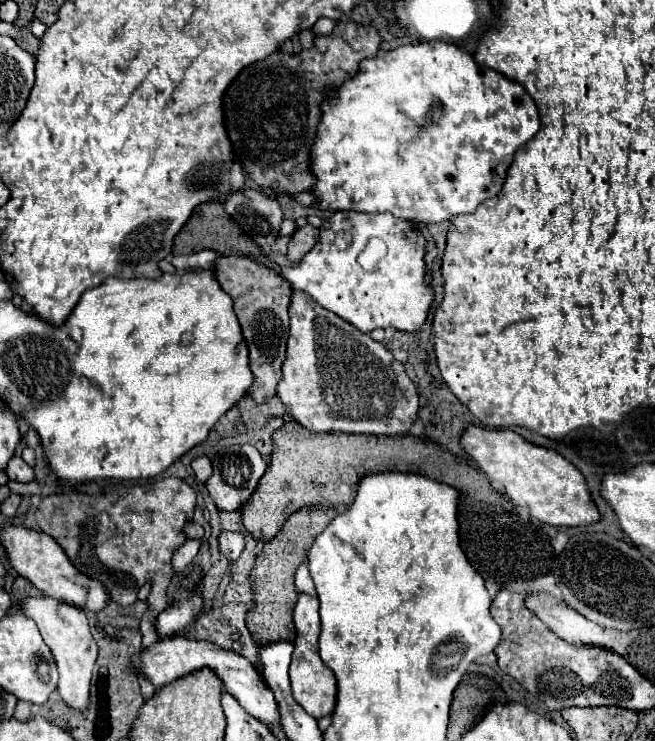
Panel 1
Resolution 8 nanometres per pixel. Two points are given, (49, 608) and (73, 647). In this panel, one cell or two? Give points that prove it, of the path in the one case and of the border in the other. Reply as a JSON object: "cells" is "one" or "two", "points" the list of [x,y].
{"cells":"one","points":[[60,625]]}

